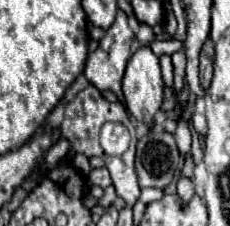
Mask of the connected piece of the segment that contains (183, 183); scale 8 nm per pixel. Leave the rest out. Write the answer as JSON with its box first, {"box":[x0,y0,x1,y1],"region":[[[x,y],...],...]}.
{"box":[177,176,195,206],"region":[[[181,176],[177,182],[177,194],[179,194],[183,206],[187,206],[191,202],[191,198],[195,196],[195,182],[187,176]]]}

